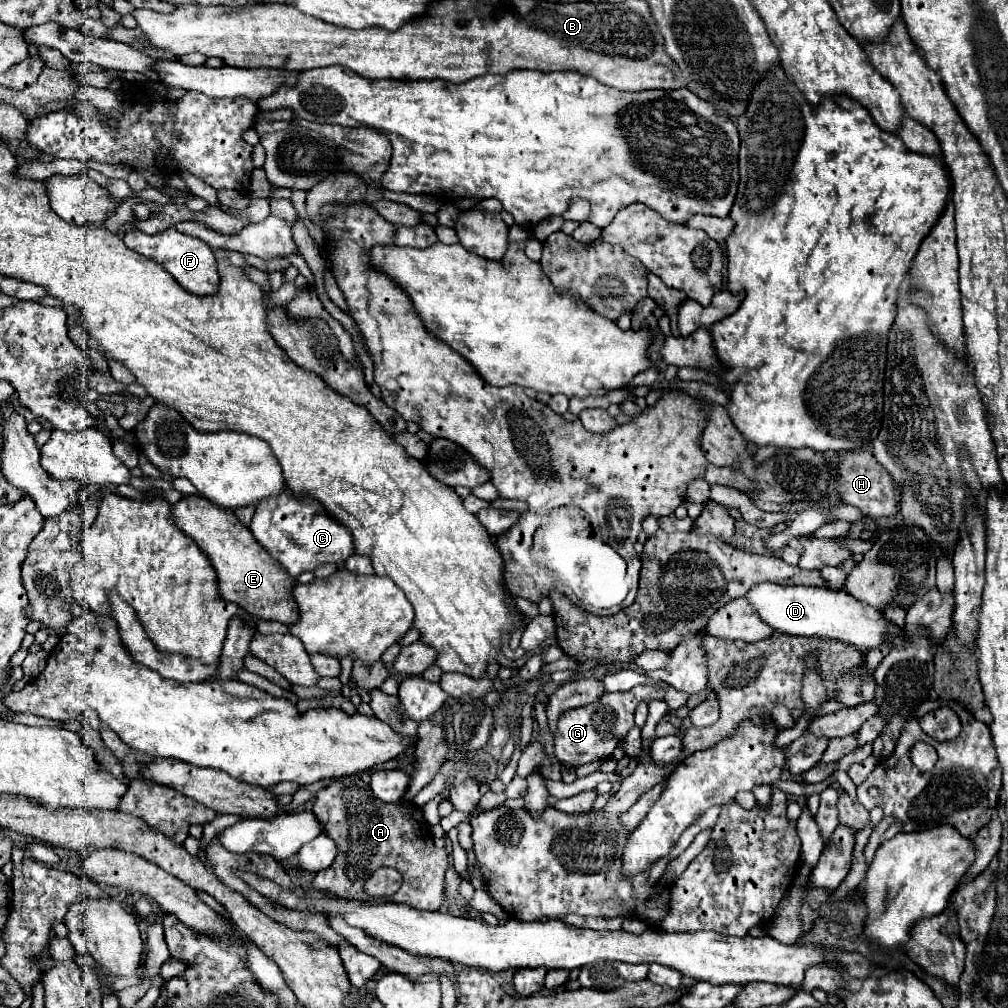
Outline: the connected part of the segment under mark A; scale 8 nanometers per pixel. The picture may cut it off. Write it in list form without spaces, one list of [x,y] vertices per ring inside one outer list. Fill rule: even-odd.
[[[359,777],[335,779],[329,787],[317,791],[313,813],[323,825],[323,831],[337,843],[337,857],[331,867],[319,871],[313,885],[321,891],[331,891],[345,899],[369,903],[363,893],[365,881],[377,867],[393,867],[403,875],[401,903],[421,909],[439,911],[445,903],[445,873],[451,867],[447,849],[433,845],[429,825],[417,817],[419,807],[413,801],[383,803],[373,797],[367,783]]]

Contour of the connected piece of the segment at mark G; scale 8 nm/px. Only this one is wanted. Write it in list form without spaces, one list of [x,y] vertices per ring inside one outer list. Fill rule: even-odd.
[[[639,685],[639,687],[633,687],[633,689],[623,691],[623,693],[605,693],[595,703],[565,711],[559,717],[557,729],[555,729],[555,735],[553,735],[555,757],[561,763],[567,763],[571,767],[579,767],[579,765],[585,765],[589,761],[599,761],[599,759],[611,757],[613,749],[617,747],[617,741],[621,741],[629,733],[629,729],[635,725],[633,723],[635,707],[641,701],[651,701],[651,699],[661,699],[659,689]]]

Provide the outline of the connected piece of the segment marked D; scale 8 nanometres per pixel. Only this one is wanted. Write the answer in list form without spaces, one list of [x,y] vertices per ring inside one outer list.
[[[759,583],[745,597],[765,623],[789,635],[817,635],[823,639],[837,639],[843,643],[851,643],[861,649],[875,649],[879,645],[889,645],[889,649],[893,649],[907,645],[903,627],[887,623],[881,611],[875,611],[875,607],[867,603],[859,603],[845,591],[831,591],[827,587],[805,587],[805,585],[783,587],[775,583]]]

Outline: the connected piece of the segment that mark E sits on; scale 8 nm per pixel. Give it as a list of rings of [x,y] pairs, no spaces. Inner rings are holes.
[[[185,497],[173,505],[173,519],[177,527],[191,535],[211,559],[223,599],[237,603],[249,615],[279,621],[287,627],[299,619],[299,609],[295,607],[295,599],[291,595],[295,579],[291,579],[291,575],[287,575],[287,571],[283,571],[283,567],[279,567],[279,563],[275,563],[275,559],[271,559],[259,543],[255,543],[249,527],[239,523],[233,511],[215,507],[215,503],[203,497]]]

